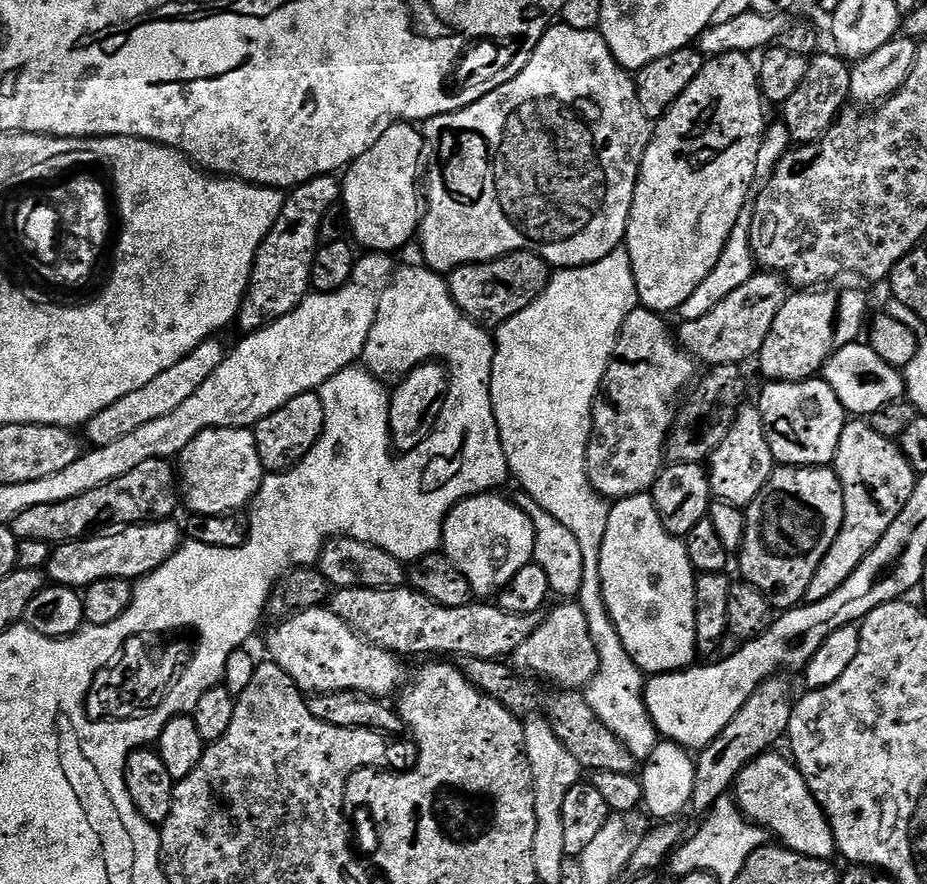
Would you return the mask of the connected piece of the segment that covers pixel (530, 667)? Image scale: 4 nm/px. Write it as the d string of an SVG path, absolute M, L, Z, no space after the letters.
M579 603L557 604L560 605L552 613L549 611L545 615L538 630L534 630L534 634L530 634L530 638L526 638L522 646L518 646L514 660L521 664L519 667L525 673L533 677L541 676L544 680L553 680L560 684L556 686L564 690L580 690L591 684L596 677L600 665L598 650L594 646L594 638L590 636L590 622L586 622L586 614L580 609Z

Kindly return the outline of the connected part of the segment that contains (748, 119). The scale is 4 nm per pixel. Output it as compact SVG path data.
M730 51L724 55L707 59L698 77L694 78L694 82L683 91L678 101L671 107L671 110L660 117L653 127L651 142L647 146L646 154L643 155L642 166L639 168L639 182L635 184L634 201L631 202L630 218L628 219L624 243L624 247L630 254L637 301L641 307L661 314L677 311L696 292L696 288L704 282L715 268L731 231L741 212L749 203L750 188L757 179L756 162L758 152L768 125L768 118L764 116L764 108L766 109L766 104L760 92L759 71L755 61L745 52Z

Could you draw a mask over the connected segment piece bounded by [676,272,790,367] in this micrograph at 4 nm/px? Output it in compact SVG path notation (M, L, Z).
M758 272L753 277L744 282L742 286L736 288L732 294L726 296L720 304L714 306L706 316L702 318L685 320L677 327L676 337L684 351L691 353L693 357L705 363L705 365L716 367L718 365L744 364L745 361L755 359L765 344L766 335L774 324L774 318L788 300L790 288L783 277L775 273Z

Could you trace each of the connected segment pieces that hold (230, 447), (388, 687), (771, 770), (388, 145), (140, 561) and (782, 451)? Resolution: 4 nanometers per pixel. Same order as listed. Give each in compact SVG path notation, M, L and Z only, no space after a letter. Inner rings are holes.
M211 428L203 431L178 457L178 490L193 515L220 516L247 507L265 476L255 433L249 428Z
M327 607L307 608L283 621L281 628L276 628L268 636L268 652L271 663L278 664L305 694L317 692L362 692L366 696L377 698L395 697L401 691L404 680L404 668L401 657L394 652L387 652L378 644L359 636L342 618L338 618Z
M767 752L758 757L740 772L734 785L738 807L749 820L780 835L779 843L793 848L798 854L828 858L833 855L832 827L821 804L813 796L800 769L793 761ZM736 792L736 793L735 793ZM831 854L831 855L830 855Z
M401 122L383 129L342 176L342 208L348 211L348 224L356 235L355 243L372 254L396 254L396 251L417 235L422 223L422 196L416 193L416 179L421 179L420 155L425 155L426 141L421 129L412 122Z
M175 519L153 520L142 524L130 524L113 531L111 534L92 534L82 540L71 540L65 544L57 544L48 553L46 576L53 585L62 588L83 590L102 578L122 578L133 582L150 575L162 562L169 560L180 549L182 528L175 524Z
M824 379L799 380L798 382L768 382L760 392L758 407L762 414L762 422L766 430L766 438L770 442L772 459L780 466L828 466L836 459L838 442L842 438L842 430L846 423L846 413L842 402L834 394L834 390Z

